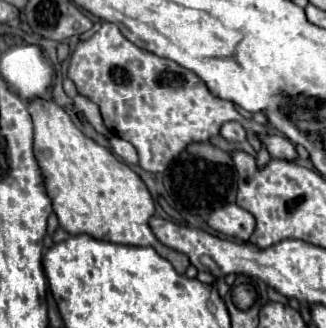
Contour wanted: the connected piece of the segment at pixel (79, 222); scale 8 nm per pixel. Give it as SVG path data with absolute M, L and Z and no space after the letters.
M30 100L28 112L34 122L34 156L60 226L74 236L88 234L114 244L150 246L166 258L176 272L184 274L190 266L188 256L160 244L148 226L148 218L154 216L154 200L138 174L116 160L108 148L84 136L54 100Z

